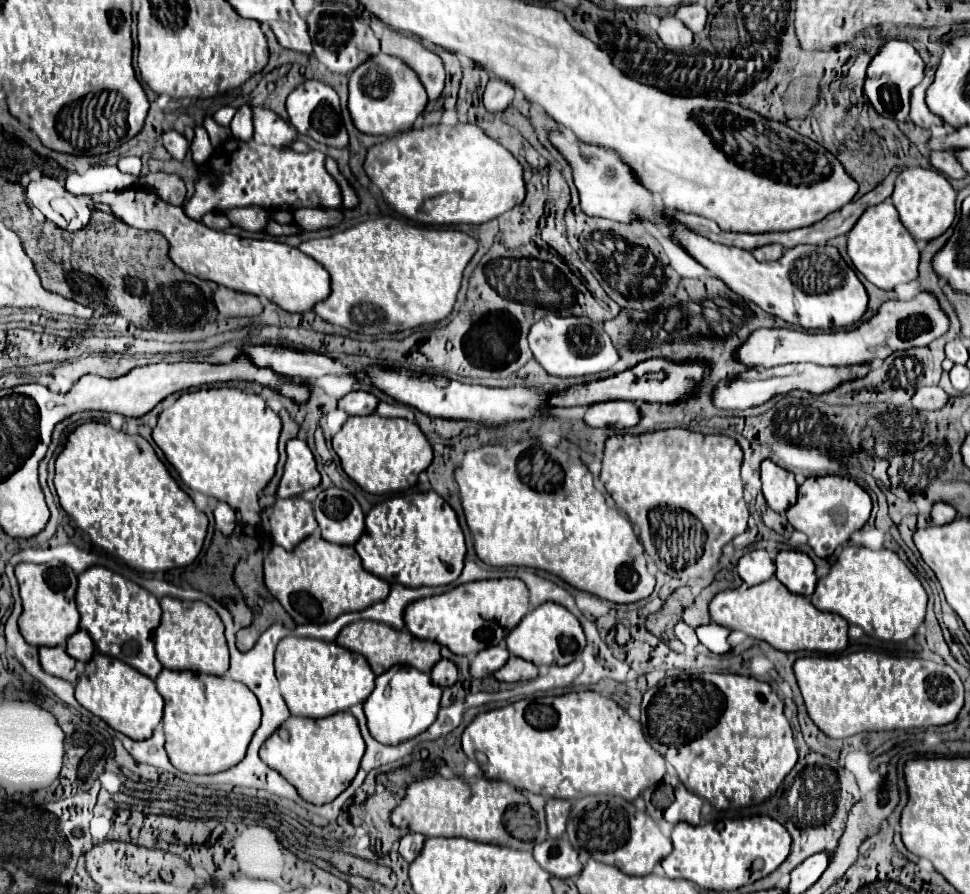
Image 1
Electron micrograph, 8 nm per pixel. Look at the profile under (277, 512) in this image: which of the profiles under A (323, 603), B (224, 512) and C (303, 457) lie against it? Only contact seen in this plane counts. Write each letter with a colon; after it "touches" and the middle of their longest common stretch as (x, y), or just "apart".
A: touches (296, 545)
B: apart
C: touches (286, 497)

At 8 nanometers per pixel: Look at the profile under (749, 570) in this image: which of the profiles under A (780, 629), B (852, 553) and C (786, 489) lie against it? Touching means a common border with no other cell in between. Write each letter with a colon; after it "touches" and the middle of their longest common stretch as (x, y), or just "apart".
A: touches (759, 583)
B: apart
C: apart

